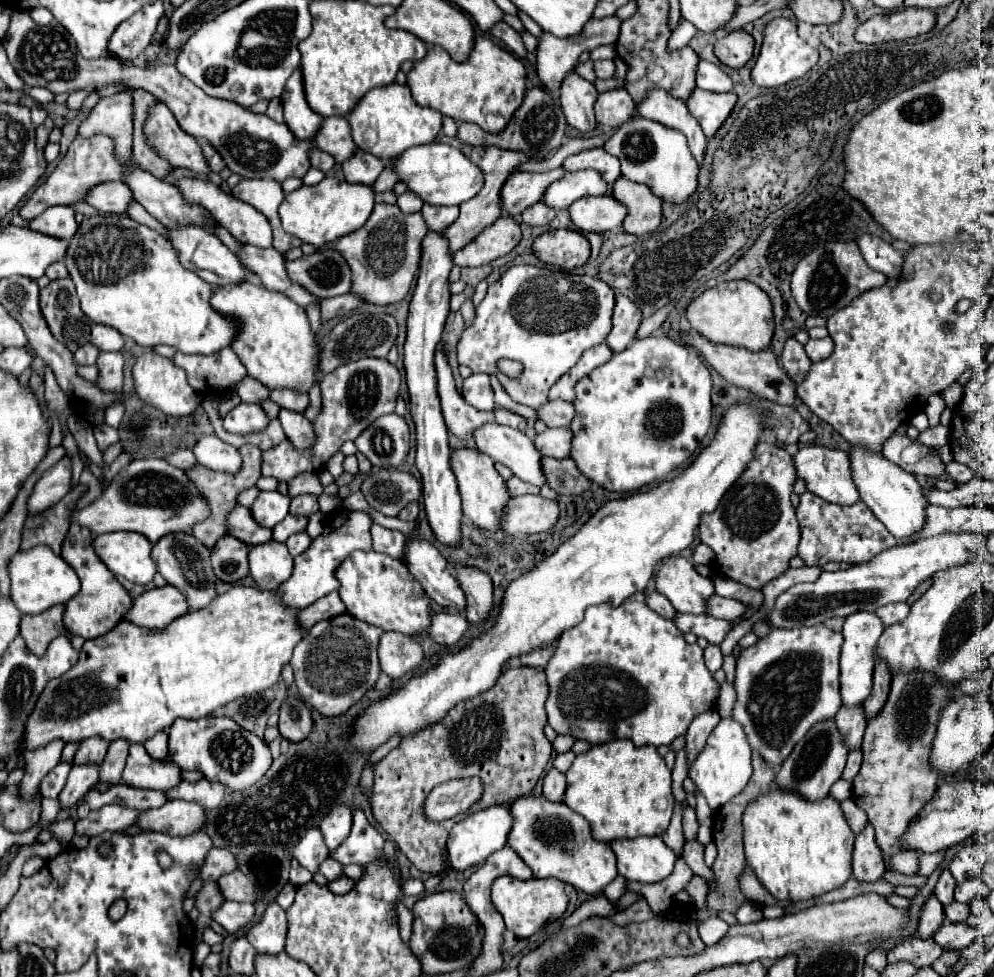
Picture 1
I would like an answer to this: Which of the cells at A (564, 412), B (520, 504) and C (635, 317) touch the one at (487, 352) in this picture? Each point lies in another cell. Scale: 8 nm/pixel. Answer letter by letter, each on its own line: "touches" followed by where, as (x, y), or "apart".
A: touches (542, 405)
B: apart
C: touches (611, 318)

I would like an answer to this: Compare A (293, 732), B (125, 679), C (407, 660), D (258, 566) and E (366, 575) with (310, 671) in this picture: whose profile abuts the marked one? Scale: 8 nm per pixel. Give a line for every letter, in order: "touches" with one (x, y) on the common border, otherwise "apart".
A: touches (305, 702)
B: touches (294, 647)
C: touches (377, 652)
D: apart
E: touches (364, 621)

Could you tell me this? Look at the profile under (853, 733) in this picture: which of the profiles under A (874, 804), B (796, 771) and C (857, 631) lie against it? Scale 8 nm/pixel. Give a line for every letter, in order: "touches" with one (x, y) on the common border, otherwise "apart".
A: touches (863, 735)
B: touches (840, 735)
C: touches (851, 709)

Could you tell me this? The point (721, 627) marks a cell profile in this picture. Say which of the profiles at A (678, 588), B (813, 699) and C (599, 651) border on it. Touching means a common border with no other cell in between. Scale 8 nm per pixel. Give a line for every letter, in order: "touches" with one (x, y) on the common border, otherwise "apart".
A: touches (692, 614)
B: apart
C: touches (677, 627)

